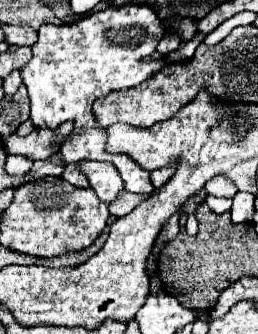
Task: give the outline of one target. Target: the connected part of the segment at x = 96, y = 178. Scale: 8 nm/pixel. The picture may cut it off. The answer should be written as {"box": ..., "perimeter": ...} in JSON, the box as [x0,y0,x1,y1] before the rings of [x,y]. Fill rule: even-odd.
{"box":[80,162,124,204],"perimeter":[[[80,162],[80,170],[88,176],[90,188],[96,192],[96,196],[110,204],[114,202],[120,192],[124,190],[124,180],[120,178],[120,172],[114,164],[108,162]]]}

